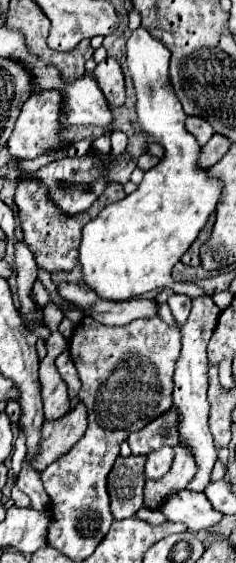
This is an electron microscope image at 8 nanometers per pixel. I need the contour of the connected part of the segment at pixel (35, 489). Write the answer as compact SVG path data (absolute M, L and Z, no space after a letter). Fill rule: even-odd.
M26 463L22 465L22 471L20 471L20 475L18 475L18 487L30 497L34 509L46 511L46 509L50 507L50 503L48 503L48 495L46 495L44 487L42 487L42 479L40 479L40 475L38 475L32 467L28 467Z

